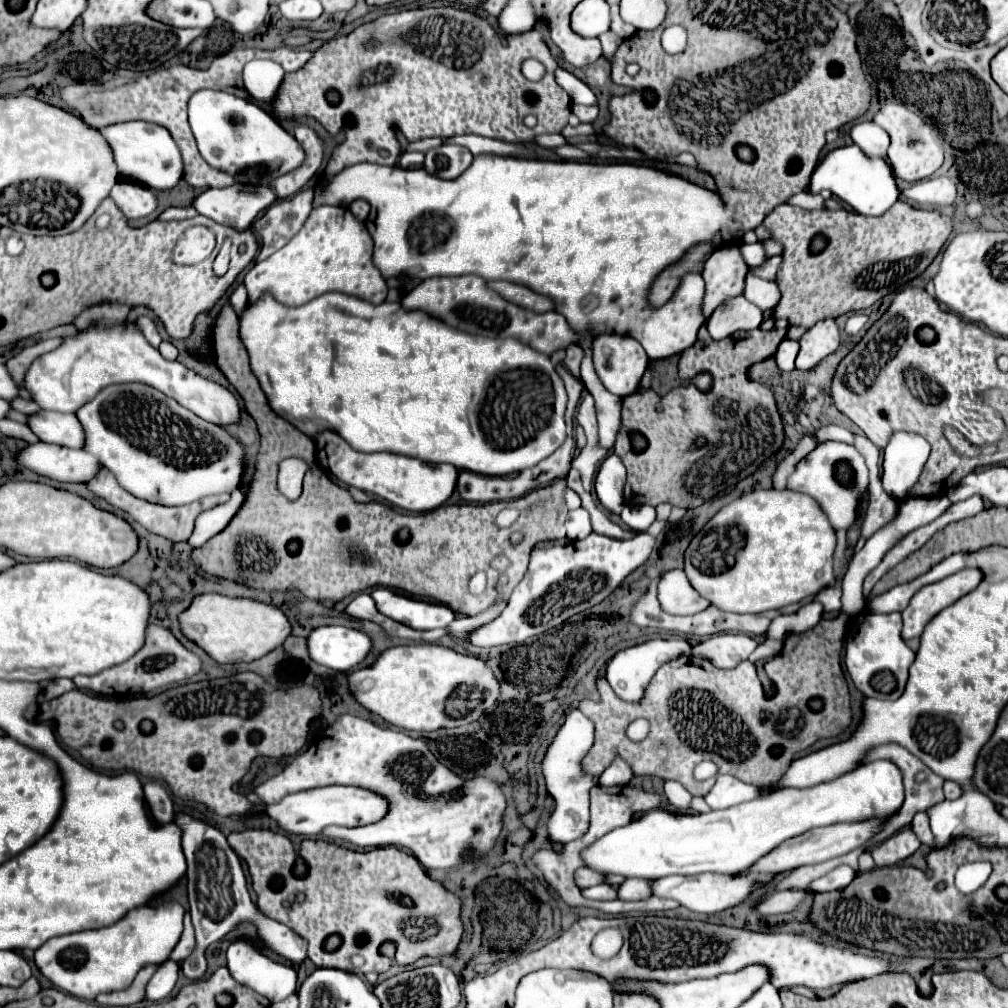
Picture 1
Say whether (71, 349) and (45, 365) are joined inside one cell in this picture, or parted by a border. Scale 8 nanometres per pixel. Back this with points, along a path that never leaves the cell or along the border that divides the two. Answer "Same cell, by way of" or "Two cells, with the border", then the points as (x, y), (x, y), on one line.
Same cell, by way of (58, 357)

